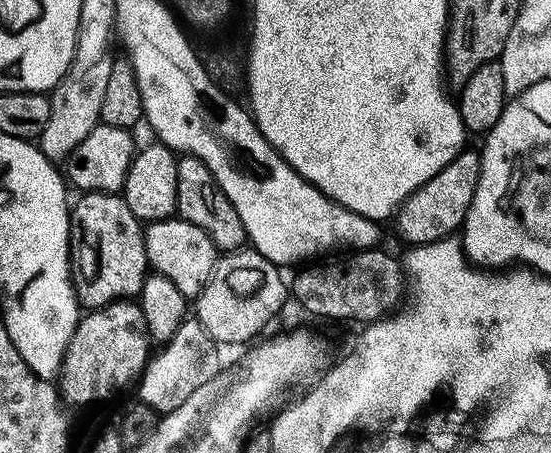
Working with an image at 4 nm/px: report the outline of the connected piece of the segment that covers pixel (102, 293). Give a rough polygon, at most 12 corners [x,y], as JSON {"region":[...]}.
{"region":[[115,193],[69,214],[70,277],[90,309],[138,296],[142,222]]}

